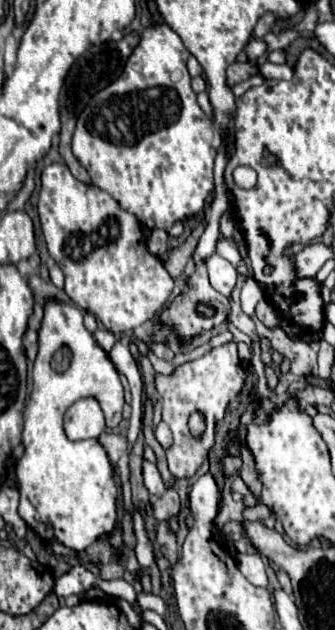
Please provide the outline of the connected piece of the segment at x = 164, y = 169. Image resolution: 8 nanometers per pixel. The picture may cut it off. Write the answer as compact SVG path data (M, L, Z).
M167 24L145 28L123 74L87 102L87 108L83 108L77 118L73 134L73 154L83 168L87 168L91 182L113 196L123 210L137 216L149 230L171 228L175 222L201 212L213 190L213 162L221 146L221 132L197 104L189 84L191 76L185 66L187 58L187 48Z

